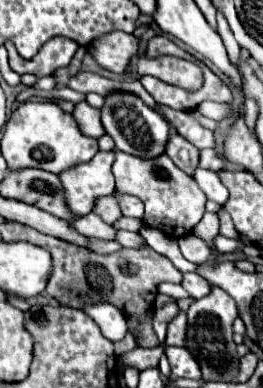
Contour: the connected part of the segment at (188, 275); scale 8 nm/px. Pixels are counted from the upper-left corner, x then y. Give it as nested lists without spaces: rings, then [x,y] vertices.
[[[185,272],[183,274],[183,280],[181,280],[181,286],[189,292],[191,298],[203,298],[209,294],[211,286],[207,280],[203,280],[199,274],[195,272]]]

